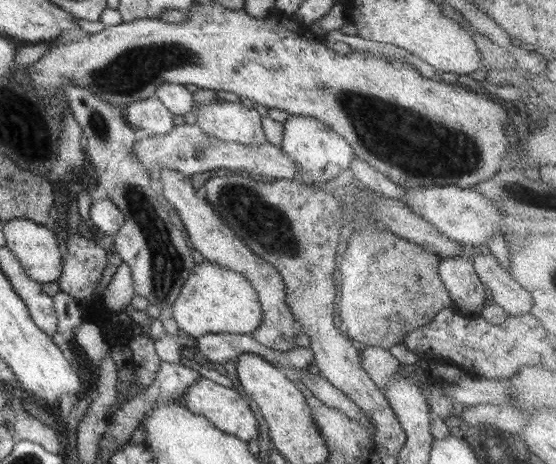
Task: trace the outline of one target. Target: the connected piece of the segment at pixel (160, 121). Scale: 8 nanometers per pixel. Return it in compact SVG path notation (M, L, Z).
M157 96L128 105L124 116L127 122L131 122L131 126L151 130L151 134L155 136L169 134L175 126L174 115L165 108Z

